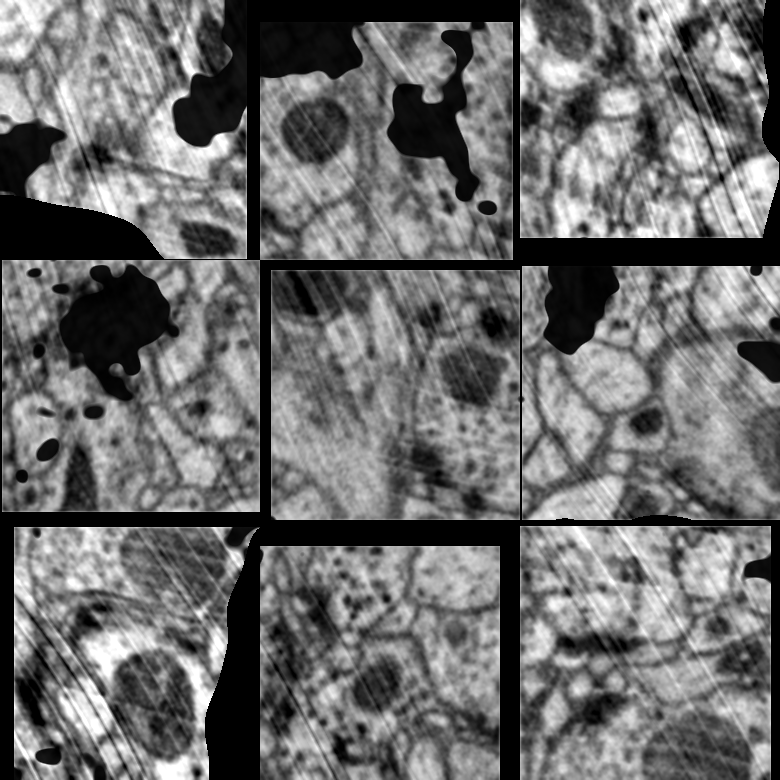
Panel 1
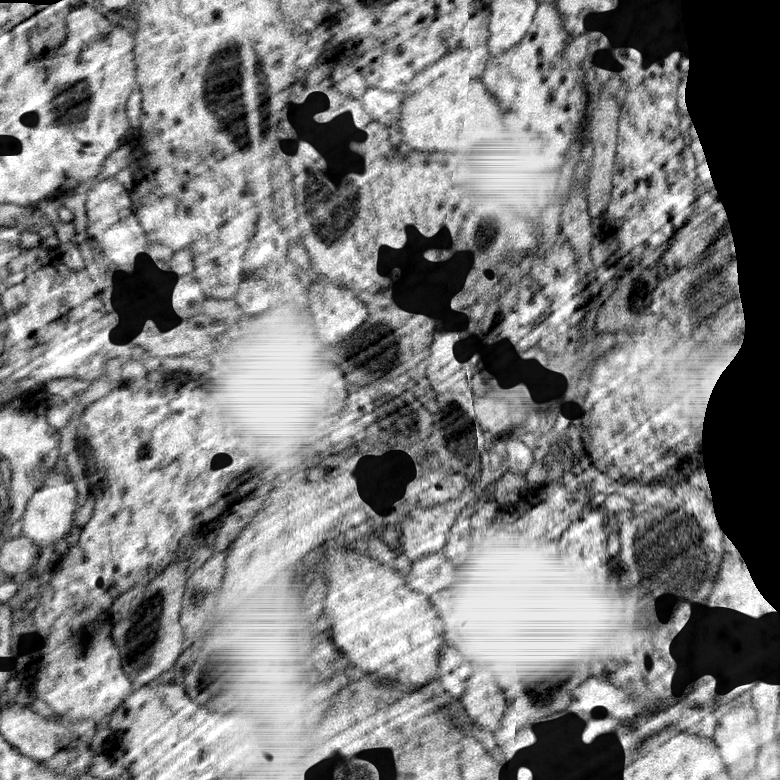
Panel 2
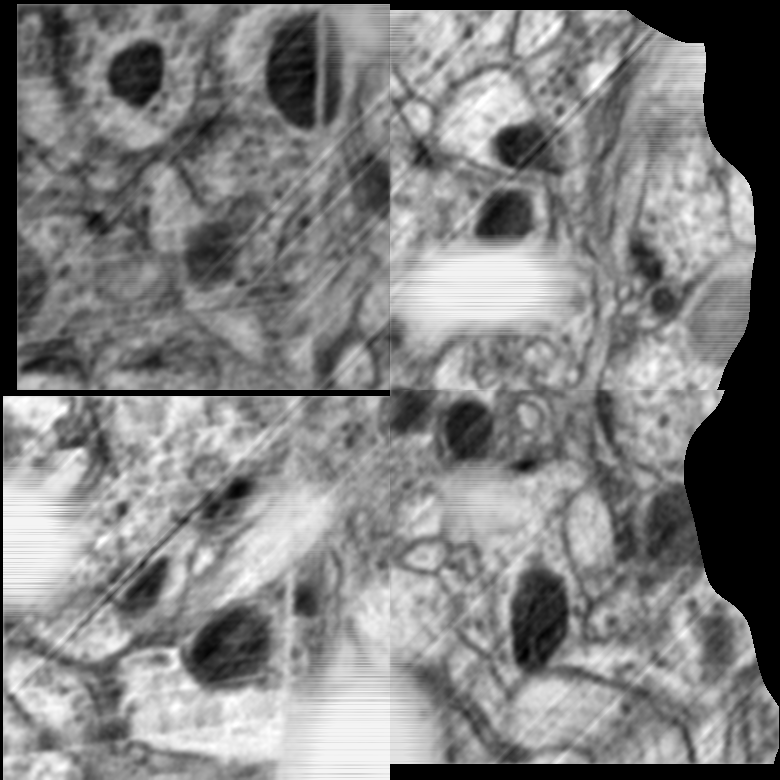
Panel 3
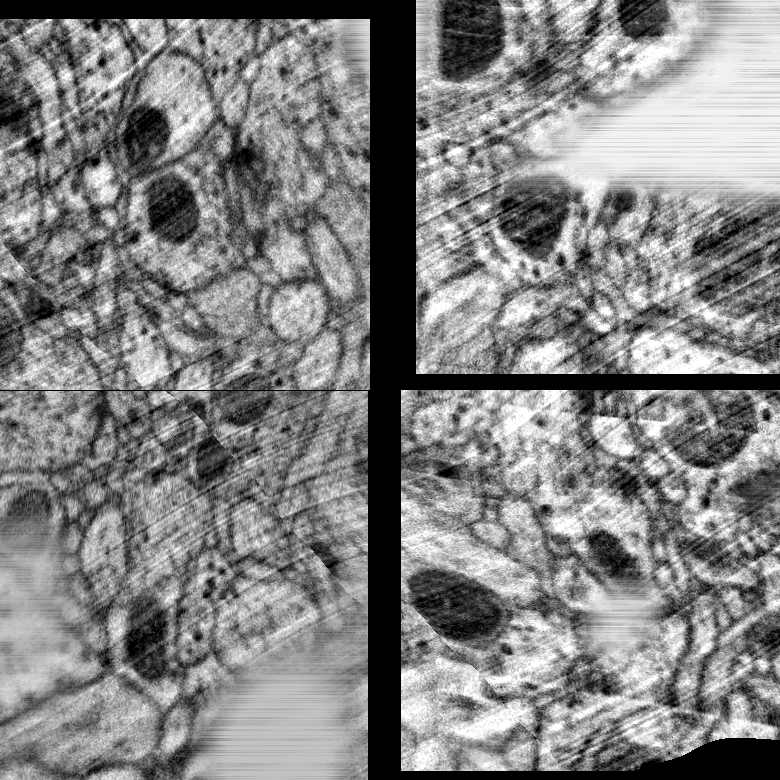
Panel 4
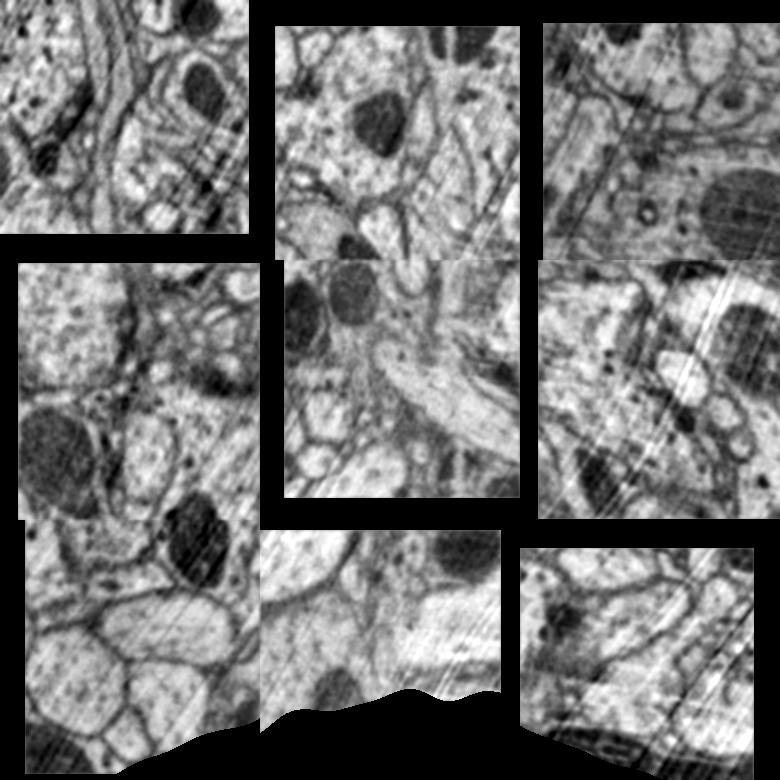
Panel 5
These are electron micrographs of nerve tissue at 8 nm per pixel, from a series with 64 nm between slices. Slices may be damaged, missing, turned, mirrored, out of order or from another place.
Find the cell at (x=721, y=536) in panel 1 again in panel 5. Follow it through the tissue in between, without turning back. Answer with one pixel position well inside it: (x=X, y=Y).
(x=712, y=42)

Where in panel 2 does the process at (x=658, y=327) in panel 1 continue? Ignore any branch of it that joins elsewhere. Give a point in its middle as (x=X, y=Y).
(x=484, y=704)

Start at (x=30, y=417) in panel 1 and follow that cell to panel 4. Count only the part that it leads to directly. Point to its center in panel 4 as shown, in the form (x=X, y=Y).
(x=104, y=552)

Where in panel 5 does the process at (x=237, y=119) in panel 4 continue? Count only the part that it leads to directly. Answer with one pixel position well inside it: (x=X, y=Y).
(x=313, y=46)

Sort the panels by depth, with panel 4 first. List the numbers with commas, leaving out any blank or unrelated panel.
4, 3, 5, 2, 1

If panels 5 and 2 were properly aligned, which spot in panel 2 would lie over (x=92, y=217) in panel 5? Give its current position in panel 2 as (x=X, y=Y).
(x=589, y=358)

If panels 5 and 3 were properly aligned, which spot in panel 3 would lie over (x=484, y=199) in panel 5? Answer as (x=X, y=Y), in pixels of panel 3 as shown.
(x=266, y=252)

